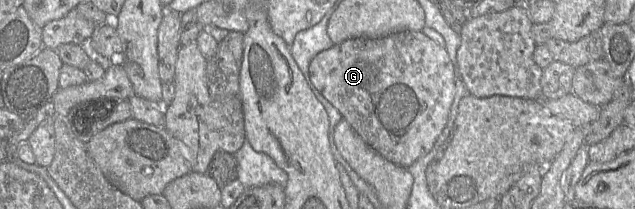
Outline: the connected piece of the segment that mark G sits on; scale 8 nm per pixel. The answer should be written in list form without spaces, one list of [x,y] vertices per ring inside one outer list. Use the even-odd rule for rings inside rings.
[[[401,31],[378,39],[345,40],[318,53],[309,65],[309,75],[317,90],[369,146],[405,168],[433,149],[448,122],[455,95],[454,69],[446,48],[421,31]]]

